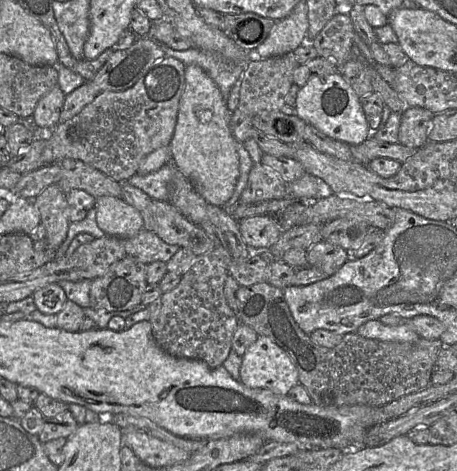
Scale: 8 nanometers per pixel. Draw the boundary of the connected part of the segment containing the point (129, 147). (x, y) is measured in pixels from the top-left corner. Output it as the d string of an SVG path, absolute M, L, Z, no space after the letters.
M164 56L131 88L120 91L104 91L96 95L81 112L70 120L59 122L47 131L53 162L66 158L82 162L122 183L137 173L141 161L151 152L168 146L175 130L179 101L185 88L185 65L176 58Z

